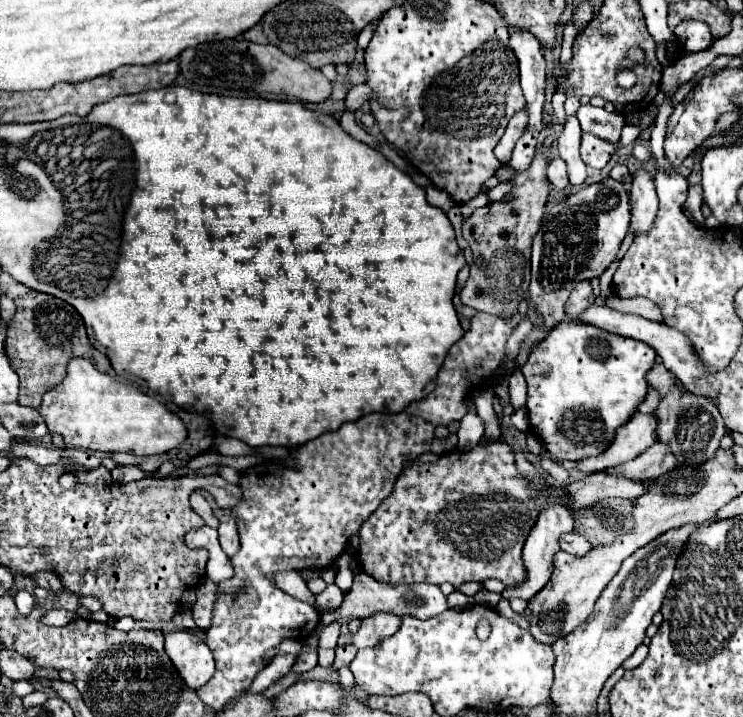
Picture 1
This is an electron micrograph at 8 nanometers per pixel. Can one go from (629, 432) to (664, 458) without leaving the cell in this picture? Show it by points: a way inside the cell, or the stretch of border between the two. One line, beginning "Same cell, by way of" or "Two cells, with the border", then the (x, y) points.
Two cells, with the border (605, 472), (605, 470), (612, 470), (614, 467), (619, 467), (628, 461), (632, 461), (632, 459), (641, 455), (657, 442)

